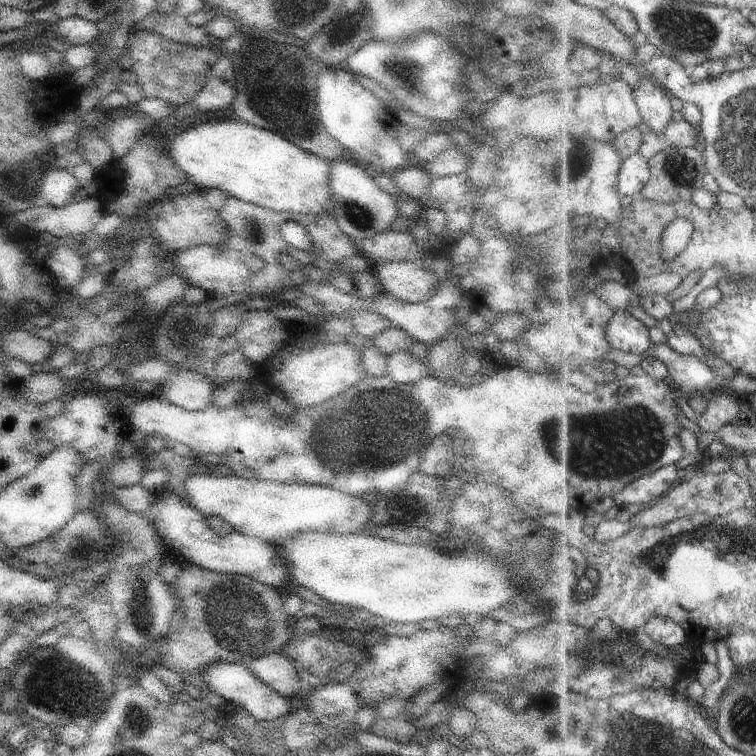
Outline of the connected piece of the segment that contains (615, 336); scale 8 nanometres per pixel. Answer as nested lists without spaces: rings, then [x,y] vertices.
[[[617,310],[617,316],[615,320],[612,320],[607,336],[612,348],[635,353],[636,355],[646,356],[654,346],[654,342],[650,338],[650,328],[642,320],[638,320],[634,314],[624,310]]]

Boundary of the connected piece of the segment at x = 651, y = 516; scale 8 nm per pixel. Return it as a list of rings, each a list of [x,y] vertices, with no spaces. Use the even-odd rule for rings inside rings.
[[[733,469],[721,474],[699,472],[691,480],[674,485],[667,494],[664,494],[664,497],[646,506],[644,510],[637,514],[634,513],[630,522],[633,528],[664,527],[666,524],[670,524],[670,522],[697,513],[710,513],[715,516],[726,515],[727,513],[744,508],[754,494],[755,491],[749,478],[741,476]]]

